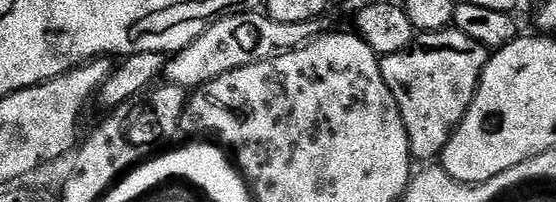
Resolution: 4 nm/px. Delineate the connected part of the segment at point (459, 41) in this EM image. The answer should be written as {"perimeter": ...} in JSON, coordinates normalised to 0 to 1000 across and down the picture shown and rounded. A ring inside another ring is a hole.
{"perimeter":[[[815,144],[754,168],[730,248],[685,297],[687,376],[716,505],[746,792],[781,797],[793,772],[813,658],[849,520],[867,347],[883,257],[863,203]]]}

